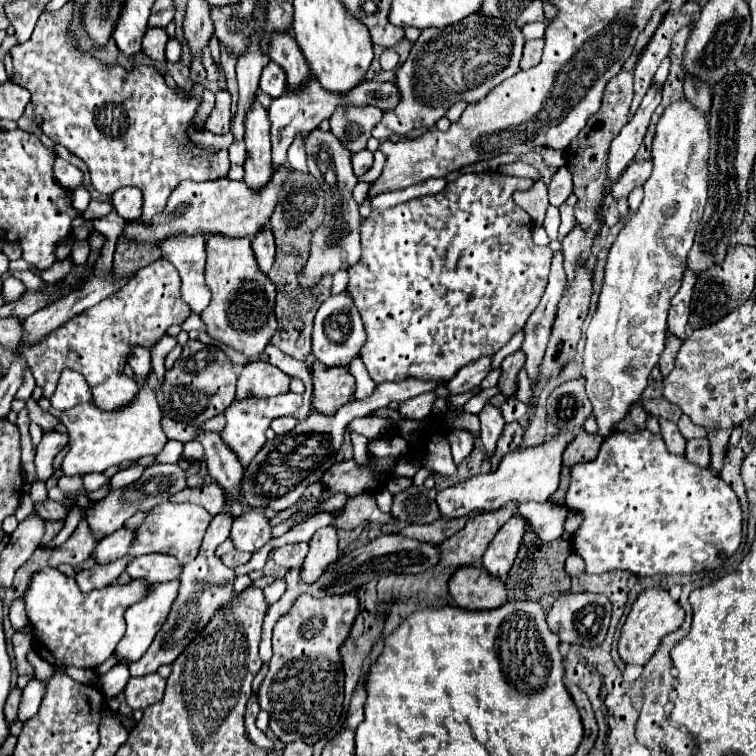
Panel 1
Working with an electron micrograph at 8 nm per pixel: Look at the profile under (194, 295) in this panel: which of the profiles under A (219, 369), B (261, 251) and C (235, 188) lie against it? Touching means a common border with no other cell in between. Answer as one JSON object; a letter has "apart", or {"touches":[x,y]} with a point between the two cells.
{"A":"apart","B":"apart","C":{"touches":[184,235]}}

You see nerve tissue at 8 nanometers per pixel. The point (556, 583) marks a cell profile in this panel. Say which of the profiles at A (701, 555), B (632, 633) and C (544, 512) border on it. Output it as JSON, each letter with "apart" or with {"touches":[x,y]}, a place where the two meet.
{"A":{"touches":[570,544]},"B":"apart","C":{"touches":[539,538]}}

